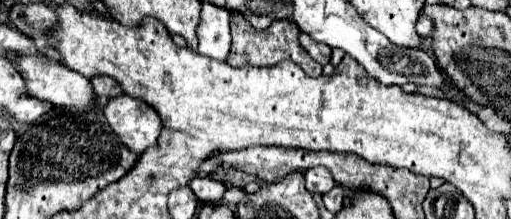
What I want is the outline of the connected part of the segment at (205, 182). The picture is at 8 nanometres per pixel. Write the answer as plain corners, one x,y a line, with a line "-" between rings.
196,177
194,183
190,183
194,195
202,201
202,203
218,203
222,201
222,195
226,191
224,183
220,181
212,181
210,177

